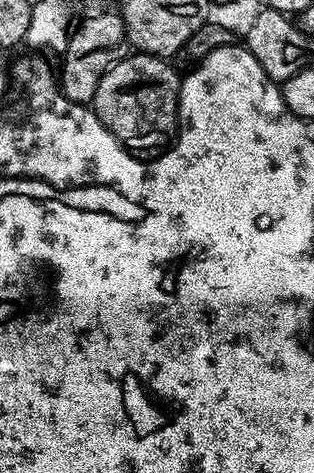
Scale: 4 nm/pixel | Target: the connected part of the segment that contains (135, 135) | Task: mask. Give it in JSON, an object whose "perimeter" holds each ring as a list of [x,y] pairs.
{"perimeter":[[[128,53],[98,81],[90,106],[104,128],[133,152],[163,148],[177,134],[182,75],[168,63],[158,55]]]}

